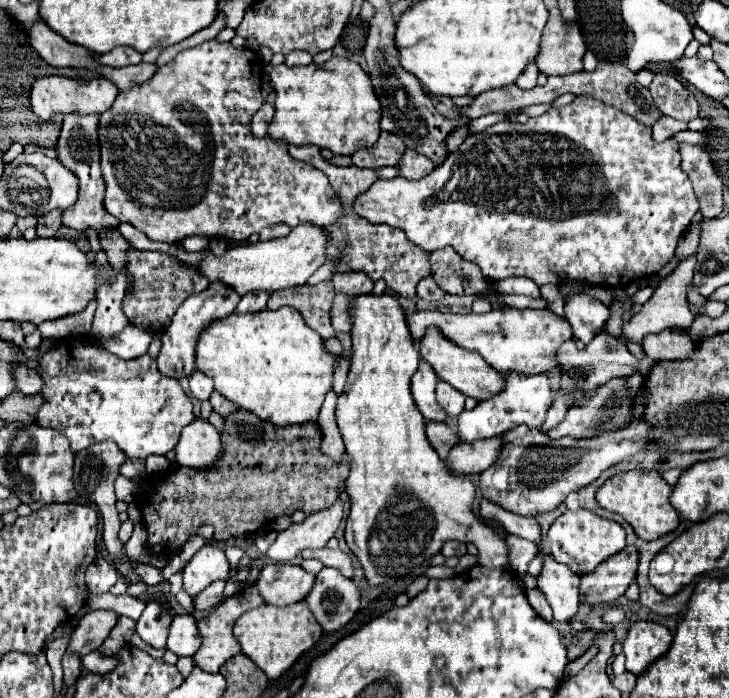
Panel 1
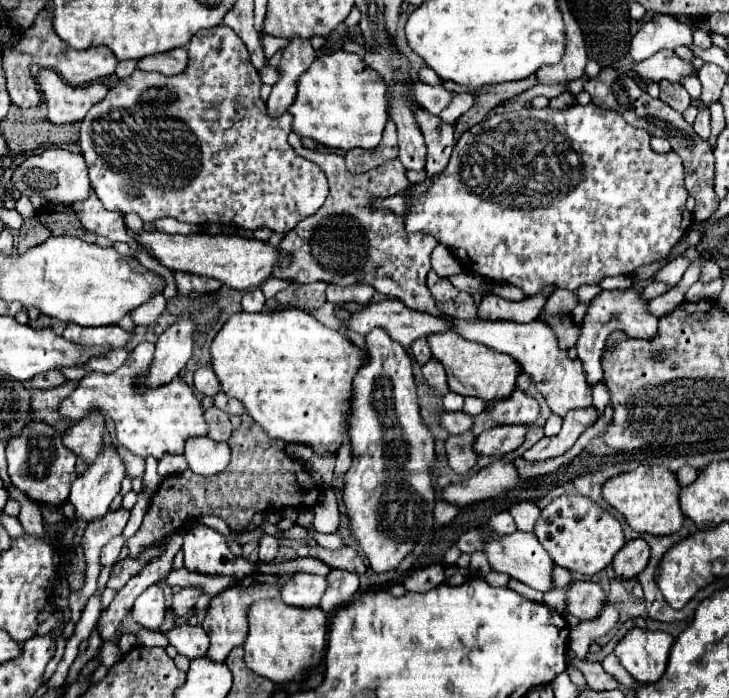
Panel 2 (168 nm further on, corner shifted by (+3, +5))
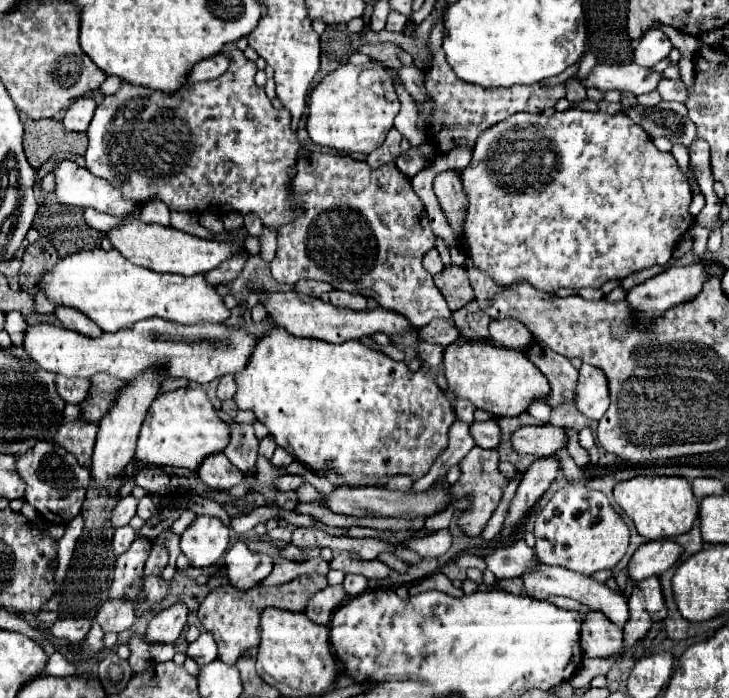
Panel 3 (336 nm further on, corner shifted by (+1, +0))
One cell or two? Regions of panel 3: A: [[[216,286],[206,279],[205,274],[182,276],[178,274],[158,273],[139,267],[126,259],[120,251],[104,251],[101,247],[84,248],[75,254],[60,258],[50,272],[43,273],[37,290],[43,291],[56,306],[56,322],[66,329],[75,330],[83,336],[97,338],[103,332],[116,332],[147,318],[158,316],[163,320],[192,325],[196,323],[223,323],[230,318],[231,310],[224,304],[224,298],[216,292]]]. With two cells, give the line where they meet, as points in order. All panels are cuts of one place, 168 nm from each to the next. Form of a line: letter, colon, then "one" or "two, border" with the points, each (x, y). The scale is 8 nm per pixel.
A: two, border (56, 307), (59, 305), (75, 307), (87, 315), (103, 331)

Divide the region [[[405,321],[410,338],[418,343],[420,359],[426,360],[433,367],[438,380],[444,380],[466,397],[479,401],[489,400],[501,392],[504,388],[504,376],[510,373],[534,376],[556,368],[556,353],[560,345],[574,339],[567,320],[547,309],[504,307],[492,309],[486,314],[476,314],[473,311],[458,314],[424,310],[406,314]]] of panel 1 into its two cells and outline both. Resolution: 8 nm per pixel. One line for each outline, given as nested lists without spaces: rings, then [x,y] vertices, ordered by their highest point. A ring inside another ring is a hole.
[[[504,307],[492,309],[486,314],[443,313],[440,311],[415,311],[405,315],[412,341],[419,343],[426,330],[435,327],[444,339],[457,346],[475,352],[485,359],[501,375],[534,376],[556,368],[556,353],[560,345],[574,339],[573,331],[566,319],[559,318],[547,309],[518,309]]]
[[[435,327],[426,330],[418,346],[420,359],[426,360],[433,367],[438,380],[444,380],[451,384],[455,390],[466,397],[476,398],[479,401],[489,400],[503,390],[504,377],[500,372],[495,371],[492,366],[485,362],[482,356],[474,351],[467,351],[452,343],[451,340],[444,339],[441,331],[438,331]]]

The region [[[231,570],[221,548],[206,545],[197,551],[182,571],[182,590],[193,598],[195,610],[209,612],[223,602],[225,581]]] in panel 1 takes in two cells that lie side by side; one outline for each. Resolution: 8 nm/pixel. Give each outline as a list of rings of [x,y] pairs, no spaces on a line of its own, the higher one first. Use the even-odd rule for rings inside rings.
[[[203,546],[184,566],[183,588],[189,596],[195,596],[216,580],[227,581],[231,574],[229,560],[221,548]]]
[[[216,580],[208,588],[201,590],[193,598],[193,606],[195,610],[210,611],[215,609],[218,604],[224,600],[223,590],[226,582],[223,580]]]

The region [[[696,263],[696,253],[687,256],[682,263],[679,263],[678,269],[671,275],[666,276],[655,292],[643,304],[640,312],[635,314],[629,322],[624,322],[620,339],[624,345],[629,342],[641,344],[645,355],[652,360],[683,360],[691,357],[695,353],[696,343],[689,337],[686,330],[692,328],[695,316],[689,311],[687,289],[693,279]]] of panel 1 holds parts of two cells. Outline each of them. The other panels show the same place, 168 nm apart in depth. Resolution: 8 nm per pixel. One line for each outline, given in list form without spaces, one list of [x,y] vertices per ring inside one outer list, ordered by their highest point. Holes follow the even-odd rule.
[[[696,253],[687,256],[682,263],[679,263],[678,269],[673,271],[671,275],[666,276],[666,279],[663,279],[659,286],[655,288],[652,298],[643,304],[640,312],[635,314],[629,322],[624,322],[623,330],[620,334],[620,339],[624,345],[629,342],[634,342],[637,345],[641,344],[643,337],[647,333],[661,332],[665,329],[688,330],[692,328],[695,316],[688,308],[687,286],[693,279],[695,263]]]
[[[683,329],[647,333],[641,341],[645,355],[652,360],[683,360],[695,353],[696,343]]]

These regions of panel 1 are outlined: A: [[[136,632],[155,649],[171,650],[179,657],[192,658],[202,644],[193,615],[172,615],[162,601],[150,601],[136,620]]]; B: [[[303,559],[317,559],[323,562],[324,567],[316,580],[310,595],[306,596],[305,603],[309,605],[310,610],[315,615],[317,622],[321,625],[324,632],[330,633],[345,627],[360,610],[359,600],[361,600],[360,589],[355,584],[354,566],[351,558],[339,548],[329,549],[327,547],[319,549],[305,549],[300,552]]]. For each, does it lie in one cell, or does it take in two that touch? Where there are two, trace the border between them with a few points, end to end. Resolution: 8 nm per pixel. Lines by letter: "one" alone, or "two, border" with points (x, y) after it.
A: two, border (174, 615), (165, 640), (166, 648)
B: two, border (324, 567), (334, 567), (351, 579)

